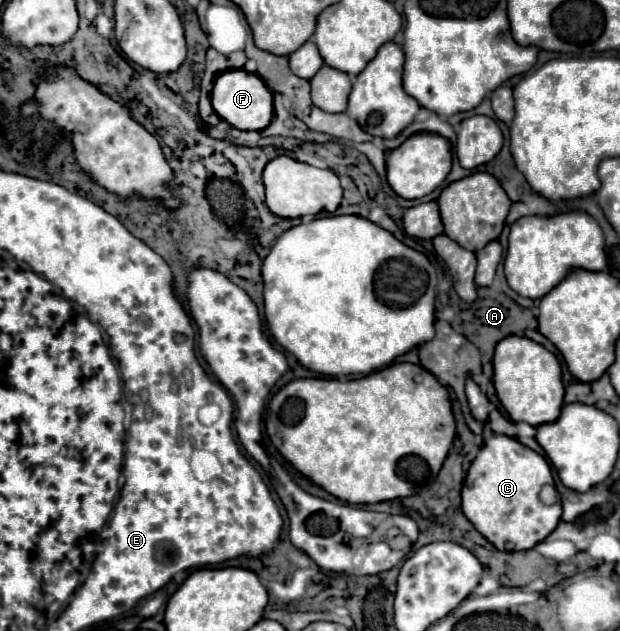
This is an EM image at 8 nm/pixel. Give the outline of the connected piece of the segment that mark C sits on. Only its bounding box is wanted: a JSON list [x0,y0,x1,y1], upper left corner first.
[461,433,561,551]

